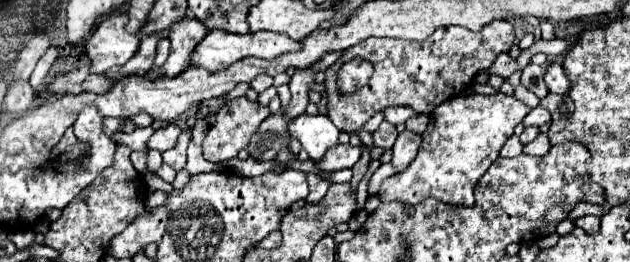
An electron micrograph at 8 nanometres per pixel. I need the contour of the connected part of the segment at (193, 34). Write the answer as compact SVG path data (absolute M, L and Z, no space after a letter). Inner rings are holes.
M185 17L179 23L173 23L169 31L169 41L171 41L171 55L161 67L153 67L149 73L145 73L147 79L155 79L159 75L175 77L183 73L189 67L189 55L193 49L203 41L207 35L207 27L203 23L197 23L197 19Z

